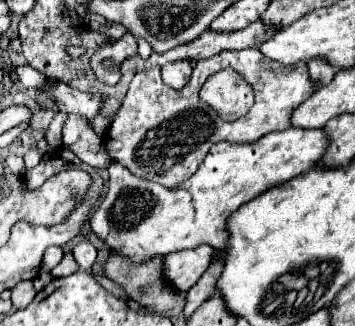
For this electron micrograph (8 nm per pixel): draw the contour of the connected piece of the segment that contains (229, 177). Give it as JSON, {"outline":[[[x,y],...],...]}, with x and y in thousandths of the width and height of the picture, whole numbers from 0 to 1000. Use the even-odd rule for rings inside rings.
{"outline":[[[848,393],[763,405],[718,442],[606,442],[555,528],[499,577],[386,552],[358,515],[313,497],[307,583],[251,669],[251,693],[313,773],[380,810],[566,748],[611,761],[634,736],[634,663],[651,663],[679,626],[724,607],[752,577],[870,528],[904,466],[915,466],[915,405]]]}

